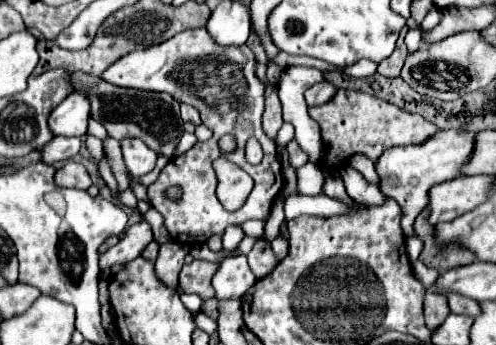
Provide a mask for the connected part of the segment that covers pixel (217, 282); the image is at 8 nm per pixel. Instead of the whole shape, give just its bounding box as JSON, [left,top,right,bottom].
[213,255,257,299]

